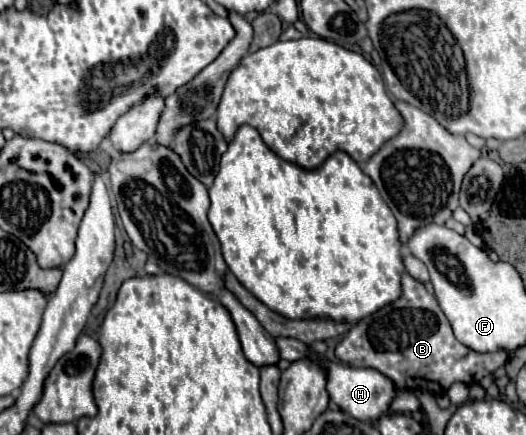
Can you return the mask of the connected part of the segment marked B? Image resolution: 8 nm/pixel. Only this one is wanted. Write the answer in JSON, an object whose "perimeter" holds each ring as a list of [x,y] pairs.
{"perimeter":[[[408,273],[402,277],[402,295],[374,315],[356,323],[336,347],[336,357],[354,367],[372,367],[392,379],[398,389],[424,389],[440,395],[452,383],[474,385],[494,373],[508,359],[506,351],[478,353],[462,345],[436,303],[436,297]]]}

